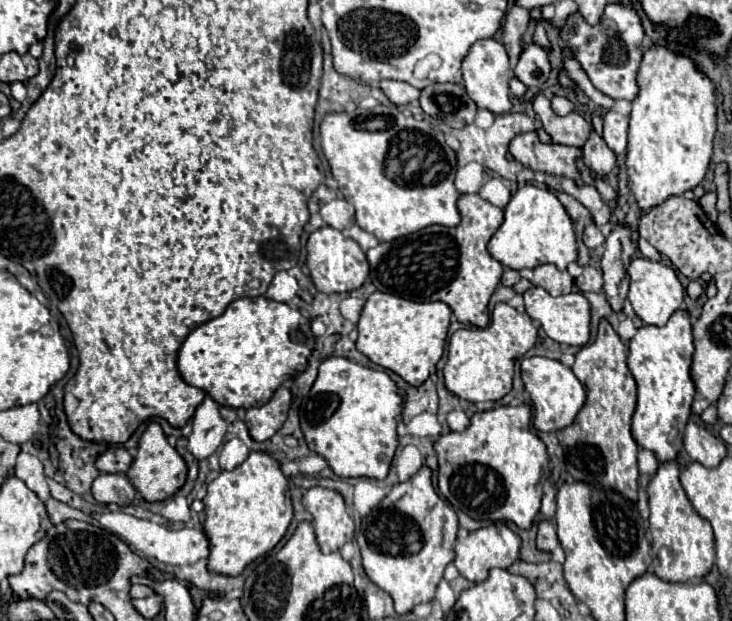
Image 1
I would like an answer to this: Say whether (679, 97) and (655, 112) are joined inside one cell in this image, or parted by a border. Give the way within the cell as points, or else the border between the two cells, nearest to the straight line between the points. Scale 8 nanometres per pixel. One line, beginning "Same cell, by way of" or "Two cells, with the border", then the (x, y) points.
Same cell, by way of (681, 111)

